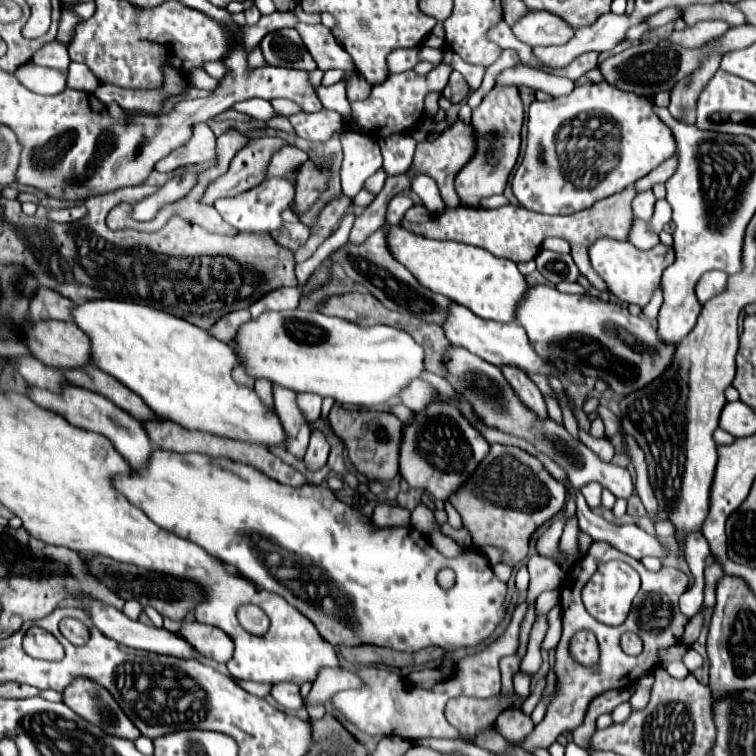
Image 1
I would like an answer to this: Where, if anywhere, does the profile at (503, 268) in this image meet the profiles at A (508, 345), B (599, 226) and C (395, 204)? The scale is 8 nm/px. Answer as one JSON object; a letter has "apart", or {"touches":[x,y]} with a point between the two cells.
{"A":{"touches":[481,316]},"B":{"touches":[458,241]},"C":{"touches":[393,223]}}

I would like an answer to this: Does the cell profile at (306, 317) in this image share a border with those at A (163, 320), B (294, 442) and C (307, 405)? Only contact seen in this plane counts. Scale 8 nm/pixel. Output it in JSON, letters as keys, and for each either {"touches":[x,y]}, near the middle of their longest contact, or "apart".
{"A":{"touches":[234,353]},"B":{"touches":[285,388]},"C":{"touches":[312,393]}}

